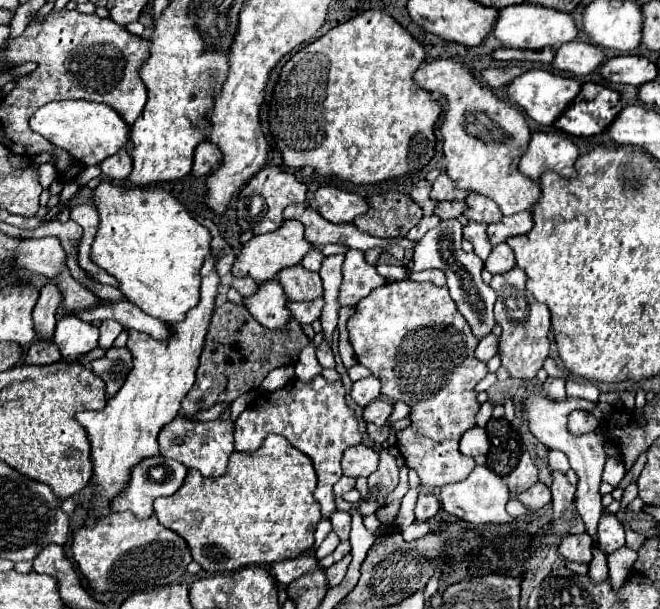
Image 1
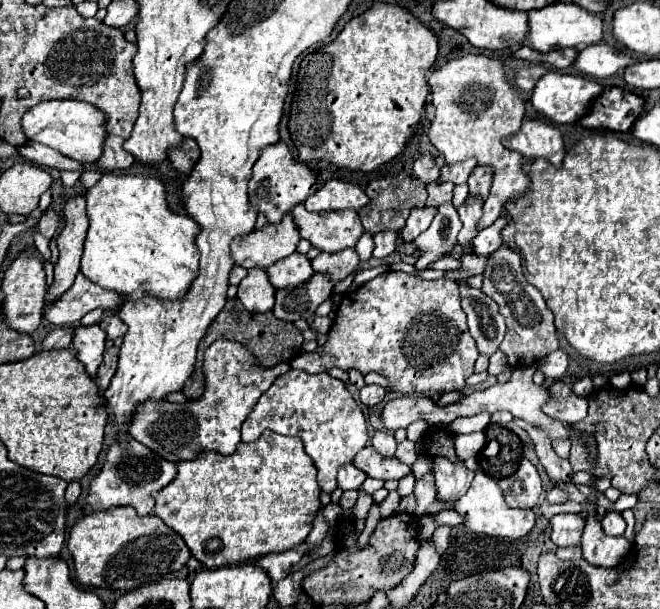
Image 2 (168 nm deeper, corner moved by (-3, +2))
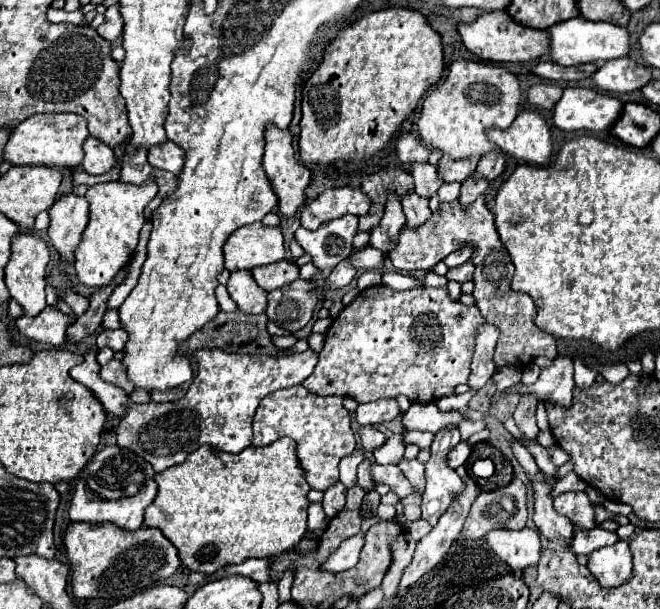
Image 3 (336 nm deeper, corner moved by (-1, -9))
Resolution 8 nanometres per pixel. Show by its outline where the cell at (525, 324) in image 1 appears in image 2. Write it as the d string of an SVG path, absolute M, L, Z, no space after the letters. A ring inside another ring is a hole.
M501 246L493 254L489 254L483 272L481 292L491 296L499 304L499 312L507 320L507 334L499 348L507 356L511 368L535 366L541 358L559 348L559 338L553 324L553 312L547 308L541 292L525 280L521 258L517 252L513 252L507 246Z

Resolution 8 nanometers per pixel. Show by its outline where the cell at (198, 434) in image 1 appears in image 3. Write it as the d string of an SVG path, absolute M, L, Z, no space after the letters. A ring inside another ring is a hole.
M203 349L203 351L197 351L195 357L197 357L199 369L183 399L173 403L153 403L153 401L143 405L133 403L117 427L117 445L135 451L139 457L151 463L157 473L163 473L165 469L183 463L189 457L189 453L193 453L201 445L209 445L213 449L227 451L227 453L241 453L245 447L251 445L251 435L253 435L251 421L261 399L273 393L275 389L303 383L303 379L307 379L315 369L319 353L315 353L313 349L307 349L305 353L261 357L261 355L225 353L223 349Z

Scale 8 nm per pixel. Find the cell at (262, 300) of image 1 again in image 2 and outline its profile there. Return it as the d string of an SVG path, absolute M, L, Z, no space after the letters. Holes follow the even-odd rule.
M263 268L247 270L247 276L239 282L237 298L249 312L269 312L273 308L275 288Z

